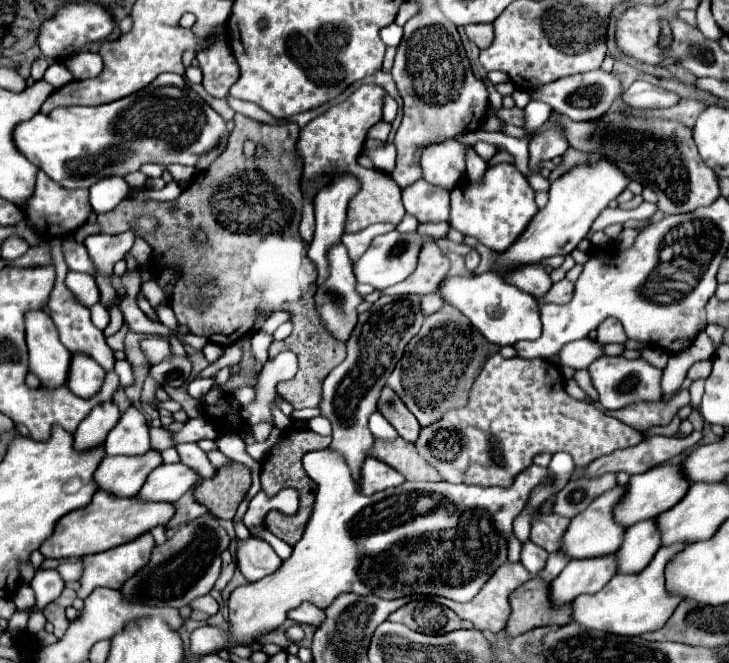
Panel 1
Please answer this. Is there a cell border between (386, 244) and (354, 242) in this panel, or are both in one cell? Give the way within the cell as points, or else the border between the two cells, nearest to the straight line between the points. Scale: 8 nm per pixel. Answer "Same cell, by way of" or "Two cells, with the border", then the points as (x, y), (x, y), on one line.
Two cells, with the border (353, 264), (368, 250), (369, 244), (372, 244), (372, 241), (377, 236), (389, 233), (395, 228)

